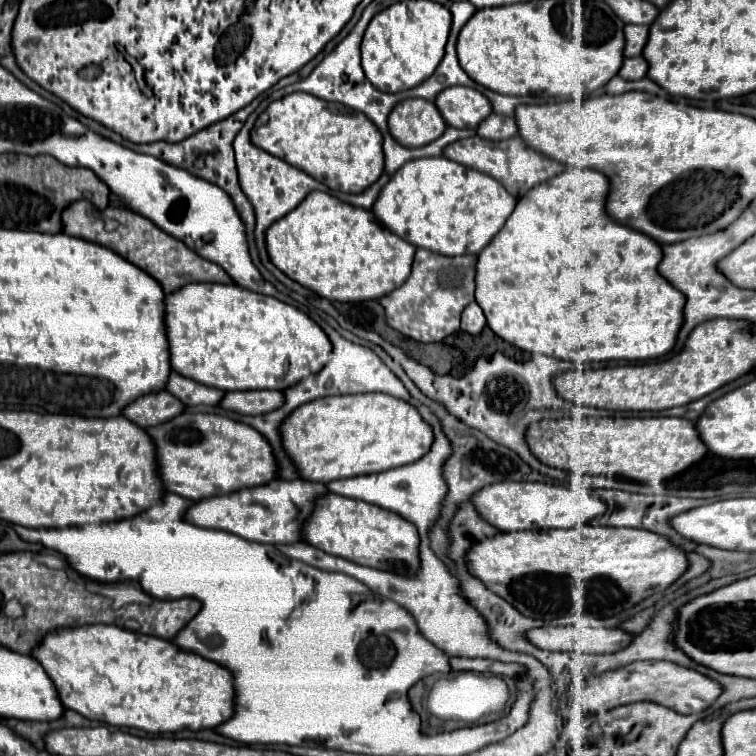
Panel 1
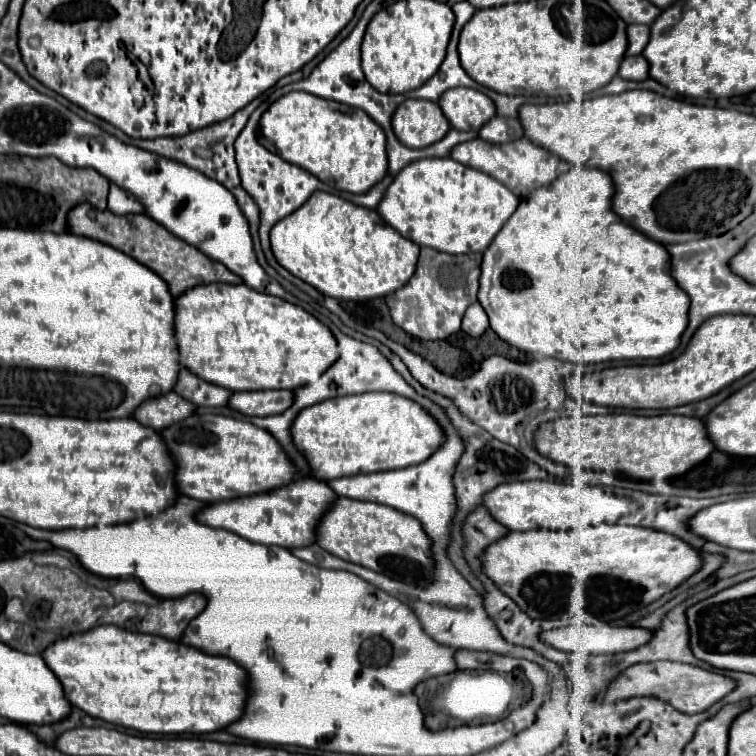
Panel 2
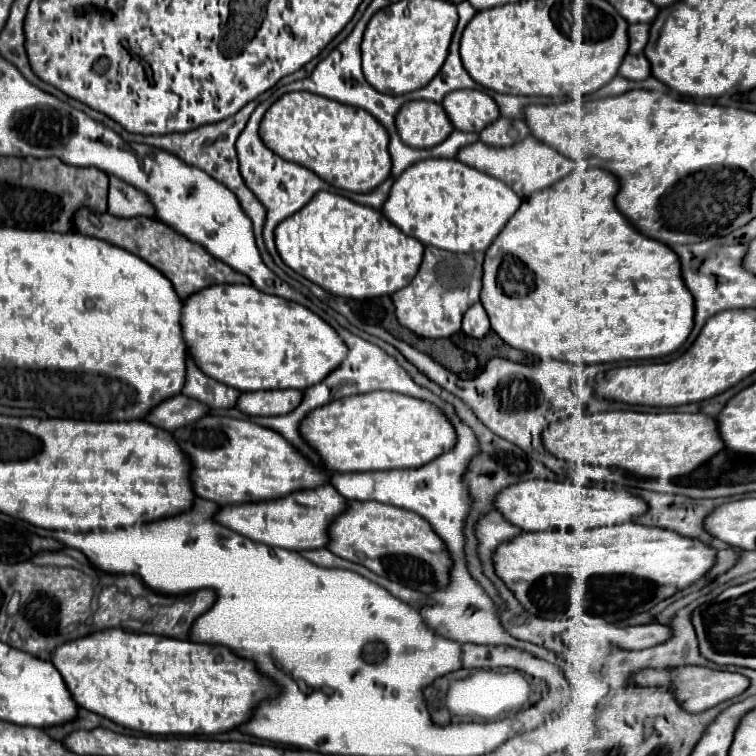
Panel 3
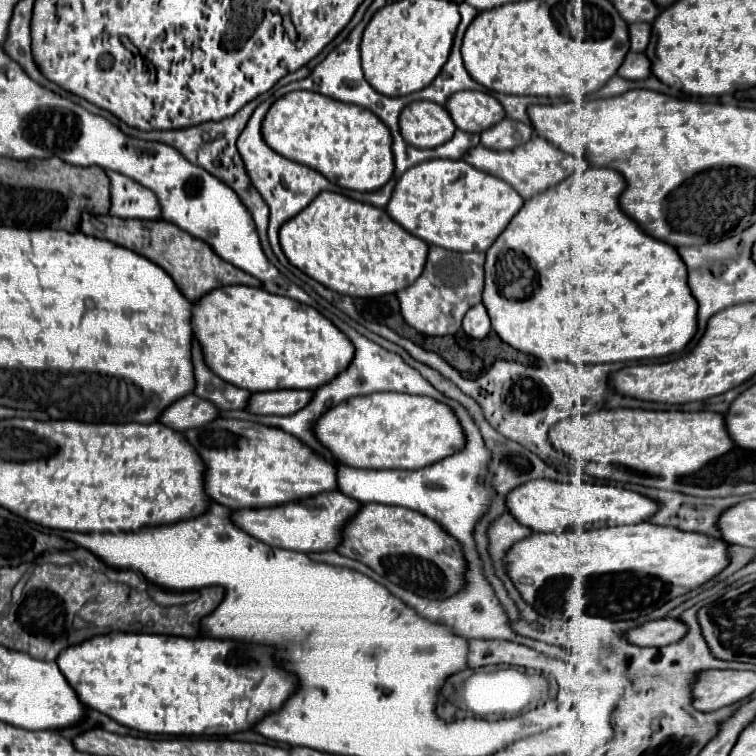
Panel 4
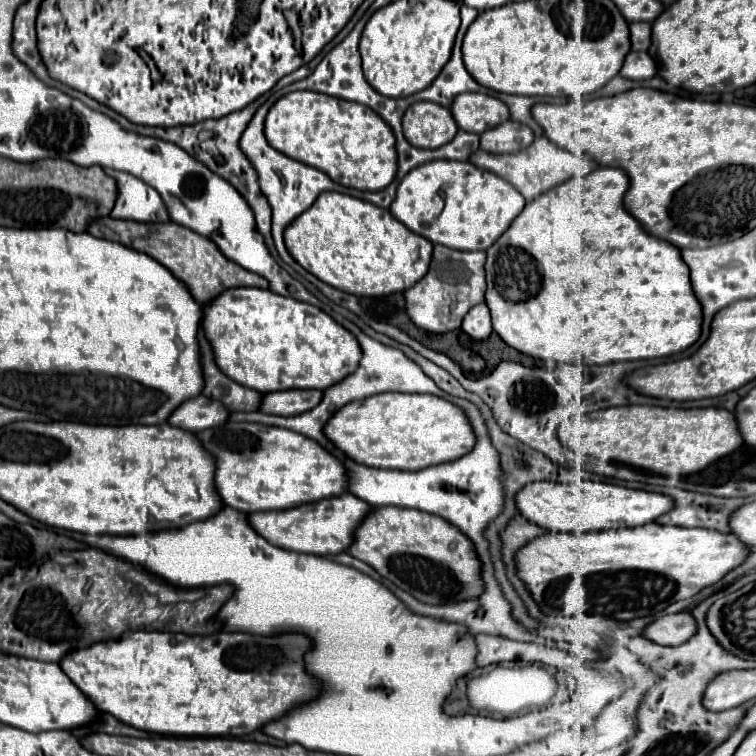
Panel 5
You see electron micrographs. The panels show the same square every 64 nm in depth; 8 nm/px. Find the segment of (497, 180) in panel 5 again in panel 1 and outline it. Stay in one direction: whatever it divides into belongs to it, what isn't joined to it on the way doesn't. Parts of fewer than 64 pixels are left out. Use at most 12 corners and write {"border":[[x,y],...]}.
{"border":[[410,160],[372,214],[416,248],[478,254],[514,206],[498,180]]}

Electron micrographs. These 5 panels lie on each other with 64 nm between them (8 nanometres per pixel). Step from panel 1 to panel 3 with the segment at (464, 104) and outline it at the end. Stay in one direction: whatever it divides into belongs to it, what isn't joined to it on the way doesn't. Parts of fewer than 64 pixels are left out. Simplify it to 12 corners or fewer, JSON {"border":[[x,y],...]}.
{"border":[[480,90],[448,92],[442,106],[454,128],[480,132],[500,116]]}

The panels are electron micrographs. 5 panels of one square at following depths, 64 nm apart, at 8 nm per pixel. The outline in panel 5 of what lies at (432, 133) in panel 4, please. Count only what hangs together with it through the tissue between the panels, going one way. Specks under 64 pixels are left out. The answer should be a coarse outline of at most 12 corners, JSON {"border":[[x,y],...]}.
{"border":[[412,104],[402,118],[416,148],[440,148],[458,132],[452,112]]}

